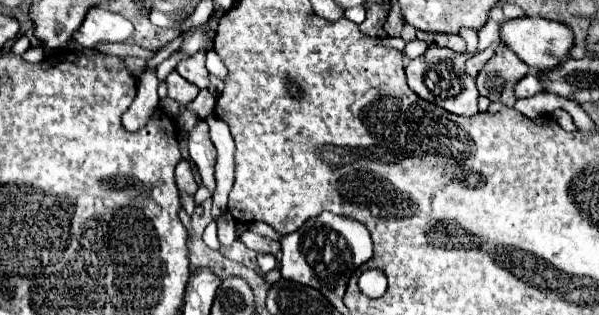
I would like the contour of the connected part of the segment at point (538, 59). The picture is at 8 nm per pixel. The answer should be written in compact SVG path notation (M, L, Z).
M513 18L505 20L499 28L501 42L509 46L525 64L535 66L537 70L551 70L551 66L557 66L557 62L563 62L573 46L571 30L567 26L561 26L557 22L547 22L543 18Z

